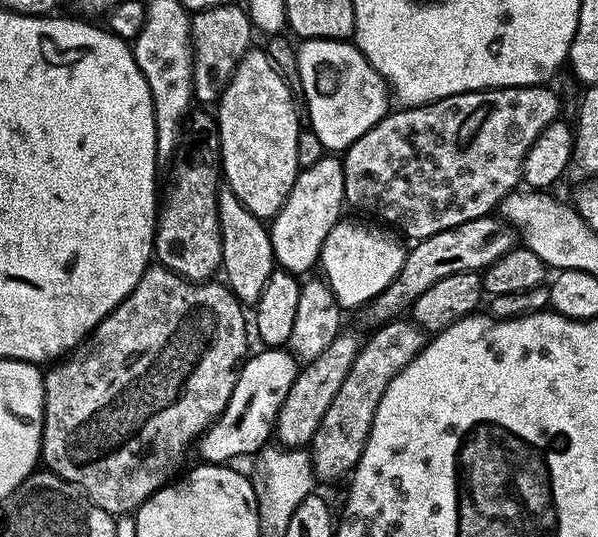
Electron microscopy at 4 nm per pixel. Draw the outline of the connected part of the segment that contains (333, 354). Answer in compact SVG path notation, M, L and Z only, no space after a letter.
M339 331L336 339L328 346L328 350L324 350L320 358L309 361L292 382L288 390L288 398L284 398L282 409L278 411L276 425L276 440L278 436L279 442L282 443L279 445L283 449L309 445L310 439L314 437L320 426L320 418L324 418L328 406L332 406L332 398L336 396L336 390L340 390L340 385L344 382L344 374L348 374L360 347L360 340L346 331Z

